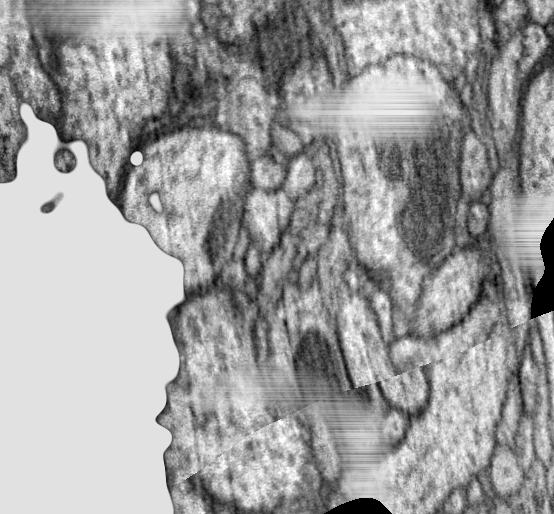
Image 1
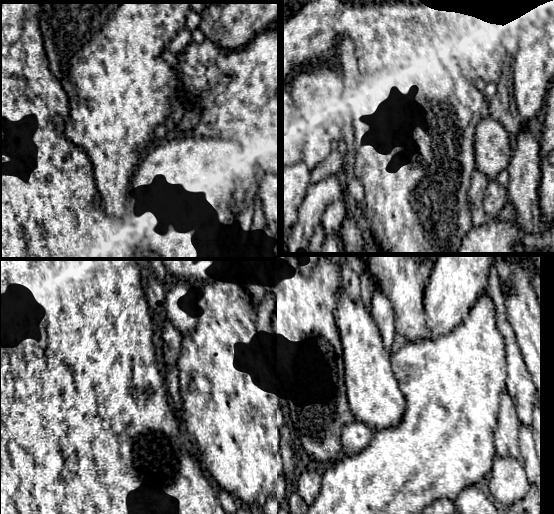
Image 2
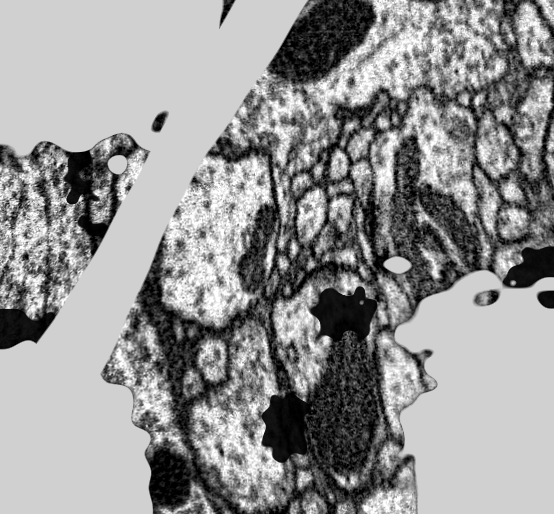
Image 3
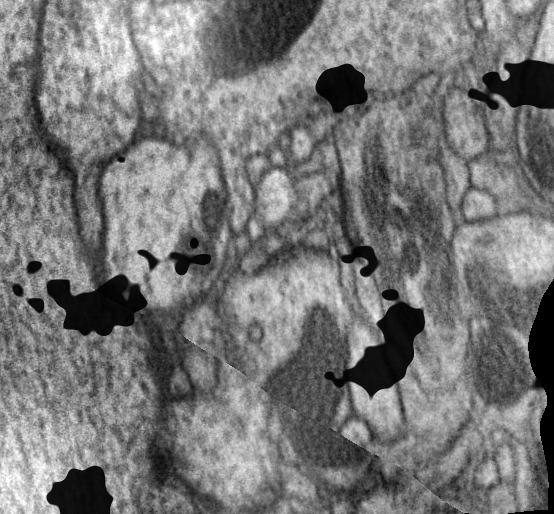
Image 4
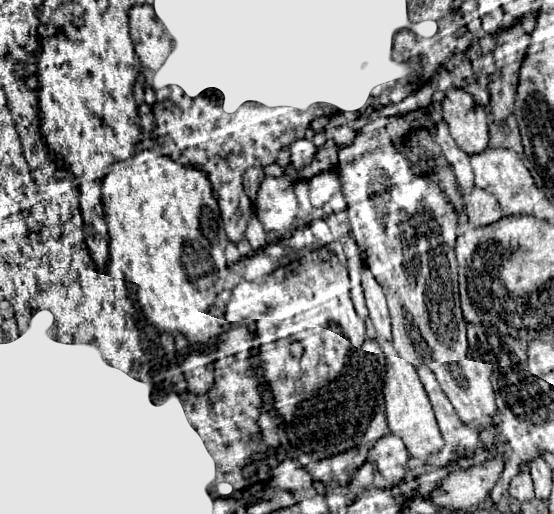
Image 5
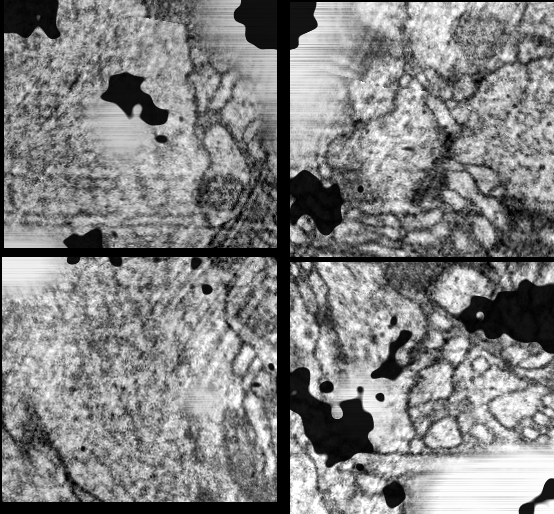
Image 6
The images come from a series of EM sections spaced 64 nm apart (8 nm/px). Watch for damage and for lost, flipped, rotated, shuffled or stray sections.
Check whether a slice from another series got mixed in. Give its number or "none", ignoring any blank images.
6

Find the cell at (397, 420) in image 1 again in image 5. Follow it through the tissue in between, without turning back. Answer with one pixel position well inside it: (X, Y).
(392, 459)

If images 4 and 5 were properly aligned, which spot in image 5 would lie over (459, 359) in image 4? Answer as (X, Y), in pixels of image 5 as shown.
(486, 377)

